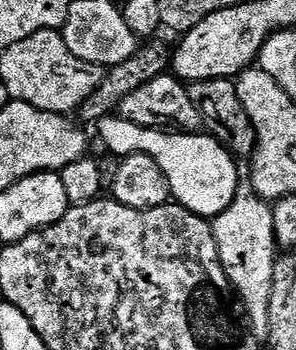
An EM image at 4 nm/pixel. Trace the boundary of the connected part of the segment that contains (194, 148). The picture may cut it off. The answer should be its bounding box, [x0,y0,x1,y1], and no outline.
[96,114,240,219]

